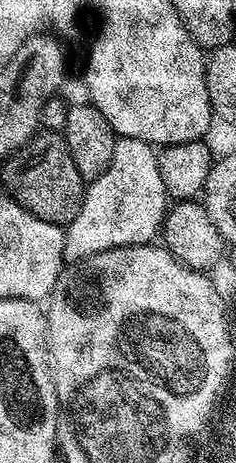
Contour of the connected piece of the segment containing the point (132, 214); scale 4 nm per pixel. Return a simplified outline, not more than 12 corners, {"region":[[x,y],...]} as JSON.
{"region":[[119,137],[66,226],[85,261],[156,240],[169,198],[159,153]]}

